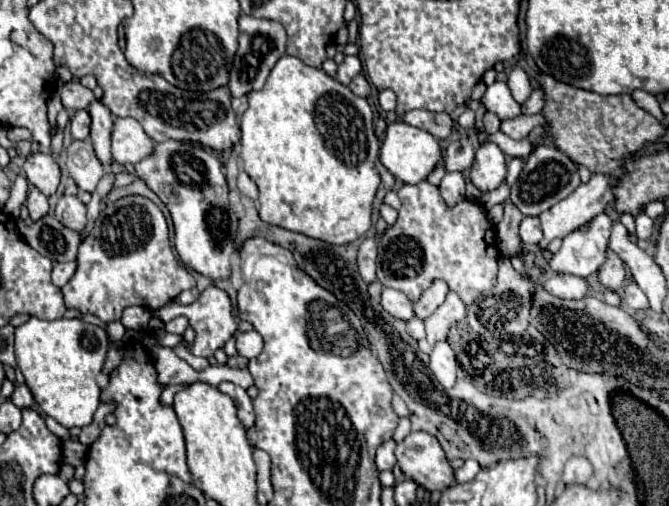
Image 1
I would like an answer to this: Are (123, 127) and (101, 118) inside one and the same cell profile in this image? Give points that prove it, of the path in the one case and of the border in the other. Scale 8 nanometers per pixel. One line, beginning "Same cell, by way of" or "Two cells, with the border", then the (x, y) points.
Two cells, with the border (114, 117), (114, 127), (112, 130), (111, 139), (111, 153), (113, 159), (115, 160), (115, 164)

